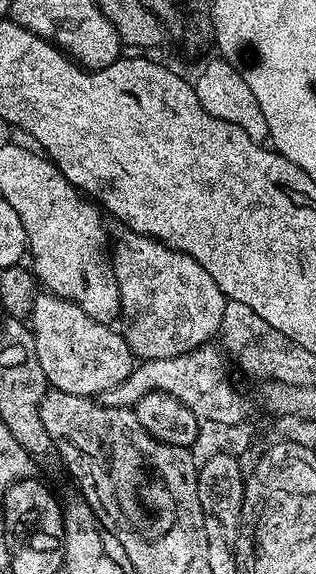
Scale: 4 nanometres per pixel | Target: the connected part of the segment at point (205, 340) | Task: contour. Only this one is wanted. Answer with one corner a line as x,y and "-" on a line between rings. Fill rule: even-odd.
128,228
120,231
121,239
111,246
111,261
115,280
119,284
121,297
120,325
125,325
123,337
138,359
163,360
198,350
200,346
212,343
218,337
223,320
226,296
211,280
207,268
203,268
190,254
173,250
149,238
146,234
137,234

